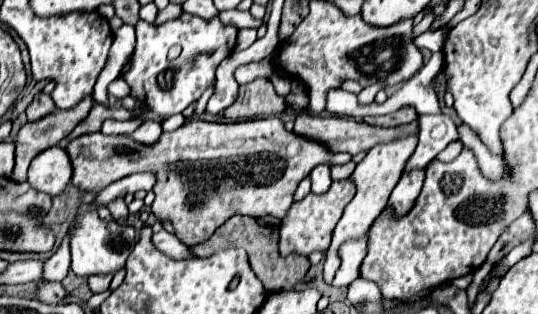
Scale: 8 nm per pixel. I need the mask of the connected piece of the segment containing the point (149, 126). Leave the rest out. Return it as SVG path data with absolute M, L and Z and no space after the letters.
M147 120L141 128L137 128L133 132L133 140L139 140L139 144L145 144L145 146L153 146L157 142L157 138L161 136L161 124L153 122L153 120Z

